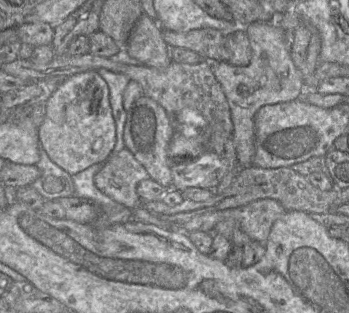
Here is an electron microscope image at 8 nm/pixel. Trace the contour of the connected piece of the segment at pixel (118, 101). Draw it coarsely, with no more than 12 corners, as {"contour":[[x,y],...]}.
{"contour":[[106,69],[96,71],[107,83],[116,128],[112,153],[125,148],[123,93],[131,79]]}

